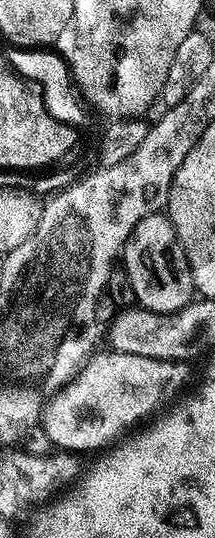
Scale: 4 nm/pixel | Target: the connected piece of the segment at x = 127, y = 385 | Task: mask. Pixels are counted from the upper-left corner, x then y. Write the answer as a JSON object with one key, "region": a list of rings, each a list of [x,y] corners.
{"region":[[[107,351],[93,352],[80,368],[79,373],[56,393],[47,398],[46,404],[38,418],[39,424],[44,424],[44,433],[56,444],[60,451],[71,451],[76,455],[88,453],[91,449],[104,451],[117,439],[123,438],[131,425],[139,423],[143,417],[148,417],[160,405],[168,385],[176,389],[188,377],[188,365],[158,358],[143,358],[142,355],[132,355]]]}

